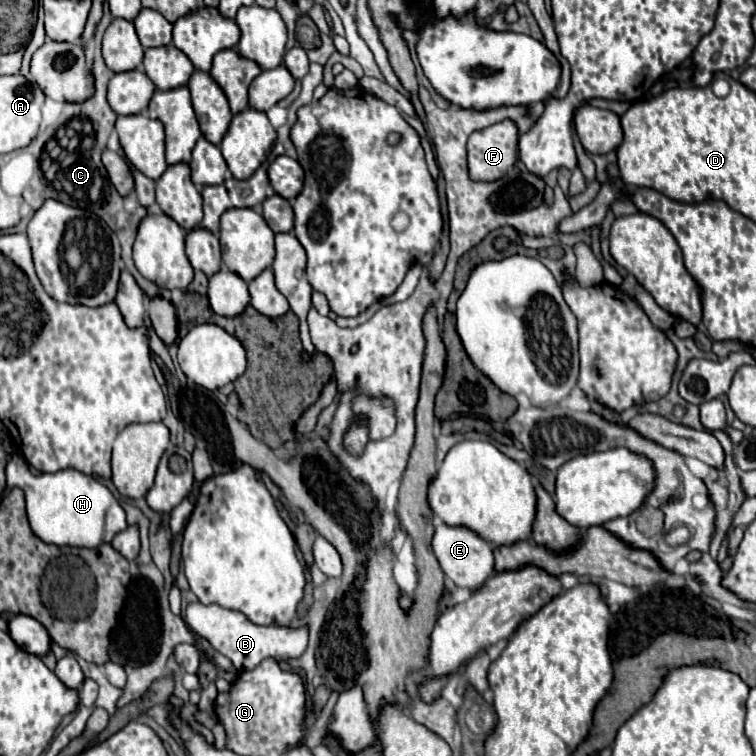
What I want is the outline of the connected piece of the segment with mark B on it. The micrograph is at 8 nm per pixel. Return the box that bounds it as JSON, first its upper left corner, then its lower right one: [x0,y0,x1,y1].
[185,602,307,670]

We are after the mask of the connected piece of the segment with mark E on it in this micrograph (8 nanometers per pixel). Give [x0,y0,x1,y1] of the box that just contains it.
[431,524,493,590]

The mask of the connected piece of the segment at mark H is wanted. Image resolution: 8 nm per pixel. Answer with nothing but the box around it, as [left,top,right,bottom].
[7,454,127,548]

